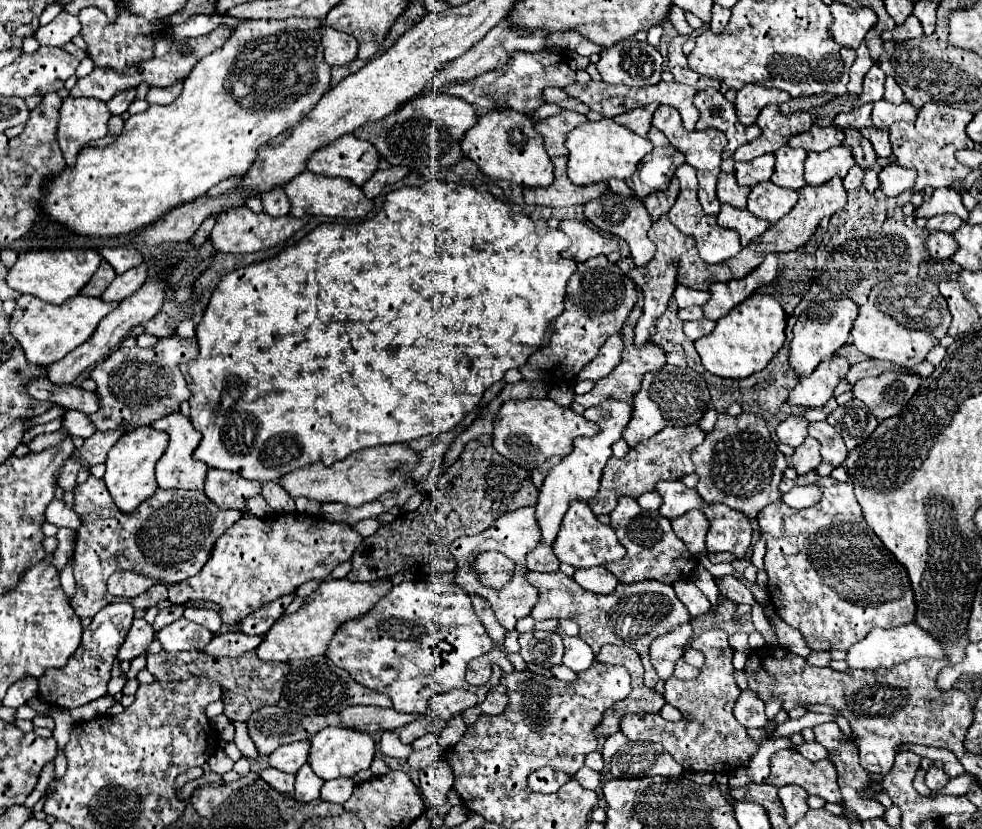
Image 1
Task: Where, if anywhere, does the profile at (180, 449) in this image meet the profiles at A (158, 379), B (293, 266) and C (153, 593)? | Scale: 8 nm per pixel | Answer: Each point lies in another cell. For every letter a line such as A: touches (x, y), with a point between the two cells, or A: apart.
A: touches (164, 416)
B: touches (198, 444)
C: touches (180, 488)

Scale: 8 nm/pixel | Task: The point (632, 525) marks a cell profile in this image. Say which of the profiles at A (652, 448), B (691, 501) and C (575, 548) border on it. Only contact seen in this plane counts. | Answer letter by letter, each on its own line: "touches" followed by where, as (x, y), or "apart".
A: touches (619, 498)
B: touches (662, 515)
C: touches (620, 544)

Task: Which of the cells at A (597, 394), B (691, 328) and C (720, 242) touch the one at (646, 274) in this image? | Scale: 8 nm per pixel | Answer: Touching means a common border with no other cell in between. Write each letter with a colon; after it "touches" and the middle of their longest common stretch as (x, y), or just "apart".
A: touches (634, 333)
B: apart
C: touches (680, 229)

